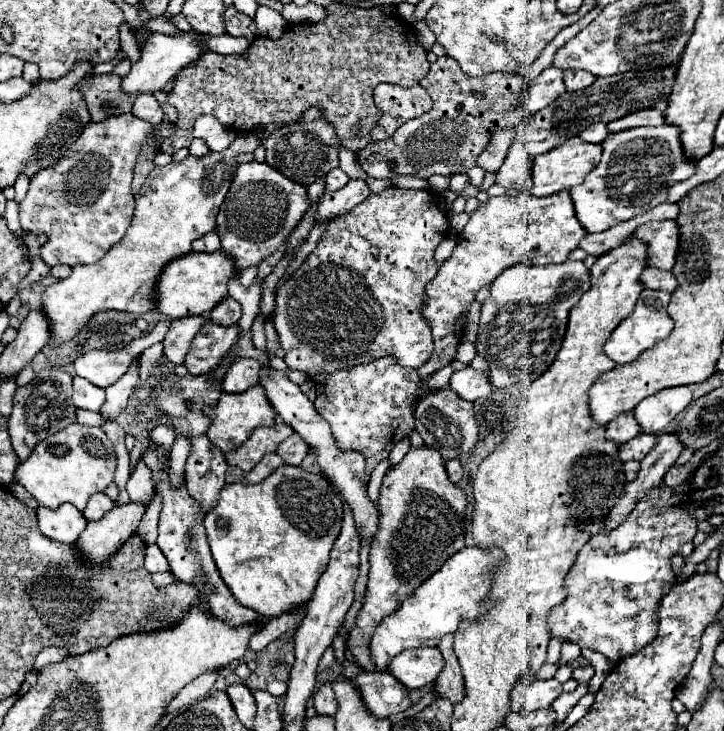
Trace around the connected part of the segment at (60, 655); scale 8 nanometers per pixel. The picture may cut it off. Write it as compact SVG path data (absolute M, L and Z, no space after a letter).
M49 646L49 648L43 648L39 652L39 656L35 658L35 672L39 674L41 668L53 664L53 662L61 662L63 658L67 658L67 650L63 648L57 648L57 646Z

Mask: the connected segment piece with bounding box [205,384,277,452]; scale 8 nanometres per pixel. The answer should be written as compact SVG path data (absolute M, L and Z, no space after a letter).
M259 384L241 394L223 392L221 398L217 400L217 406L207 408L205 414L211 418L211 428L209 428L207 436L217 448L221 448L221 452L229 452L229 450L235 450L237 446L241 446L251 436L251 432L259 426L273 426L275 416L277 416Z

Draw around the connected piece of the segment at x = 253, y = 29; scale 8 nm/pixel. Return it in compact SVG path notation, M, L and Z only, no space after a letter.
M233 6L227 8L223 16L225 16L225 34L229 34L229 36L245 36L247 40L255 40L259 36L255 22L245 14L239 14Z

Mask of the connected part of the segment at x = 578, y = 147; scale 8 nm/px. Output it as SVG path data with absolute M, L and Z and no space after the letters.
M571 138L569 142L557 146L555 150L535 158L533 182L529 192L541 198L541 196L551 196L555 192L561 192L565 188L573 188L585 180L585 174L589 174L589 170L593 170L599 160L601 160L601 144L589 144L583 142L581 138Z

